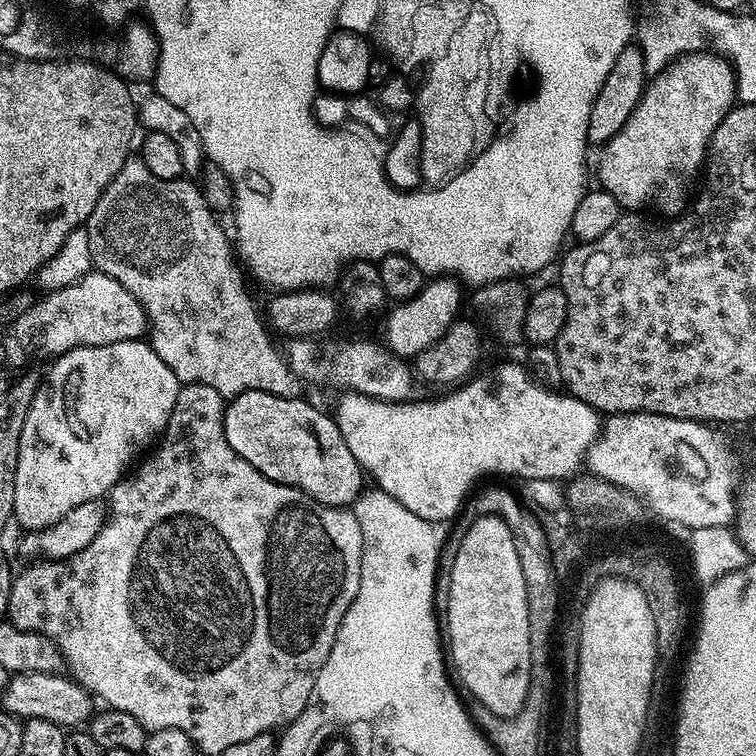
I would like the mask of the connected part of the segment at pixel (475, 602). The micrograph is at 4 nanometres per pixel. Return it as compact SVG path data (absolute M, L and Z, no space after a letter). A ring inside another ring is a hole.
M478 516L475 520L471 521L467 527L468 529L466 529L465 532L462 532L462 535L460 536L458 554L454 558L454 570L450 574L450 594L448 595L448 606L446 609L446 615L448 615L448 632L446 628L446 648L454 652L455 665L458 666L459 673L462 674L462 679L465 682L465 688L470 690L470 693L473 694L473 697L482 702L482 704L494 714L504 717L511 717L518 715L518 713L522 710L524 703L527 700L527 692L531 688L530 618L528 617L528 591L526 590L526 578L522 578L522 562L518 562L518 550L514 546L514 534L510 534L510 526L506 526L506 522L501 518L501 516Z

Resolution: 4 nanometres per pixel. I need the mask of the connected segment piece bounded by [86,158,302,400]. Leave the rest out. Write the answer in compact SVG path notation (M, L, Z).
M129 158L122 170L118 170L114 182L106 186L102 198L98 198L98 206L94 206L86 225L95 271L122 282L122 286L138 298L148 316L152 349L170 370L174 370L181 385L214 386L214 390L225 398L243 392L272 392L295 400L301 395L302 381L288 367L281 349L279 352L272 345L269 329L261 313L260 316L256 313L252 296L244 289L244 282L236 270L229 233L227 236L216 220L219 220L217 213L208 209L204 195L191 179L154 178L139 158Z

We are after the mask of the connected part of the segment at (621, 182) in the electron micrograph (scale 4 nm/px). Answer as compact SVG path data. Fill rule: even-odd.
M690 54L672 63L663 72L651 79L645 87L640 104L632 111L630 118L626 118L626 126L622 130L618 130L616 136L610 137L608 143L603 145L600 156L600 180L599 187L604 191L614 194L614 198L618 198L621 209L624 210L648 210L644 208L676 208L680 204L680 200L684 200L688 196L688 184L697 183L698 172L696 176L696 168L703 169L706 164L706 146L712 143L712 129L720 125L720 120L726 118L726 114L730 110L730 106L737 103L737 82L736 73L730 70L730 64L727 59L717 54Z

